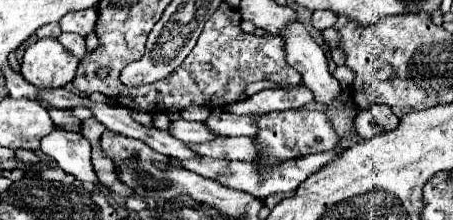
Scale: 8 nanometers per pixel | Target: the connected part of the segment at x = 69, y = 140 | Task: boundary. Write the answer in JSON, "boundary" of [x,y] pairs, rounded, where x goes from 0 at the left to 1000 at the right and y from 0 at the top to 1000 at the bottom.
{"boundary":[[[126,577],[117,605],[91,632],[91,686],[117,714],[148,786],[166,795],[179,823],[219,841],[223,868],[236,868],[236,850],[219,832],[210,777],[201,768],[201,659],[179,605],[161,605]]]}

